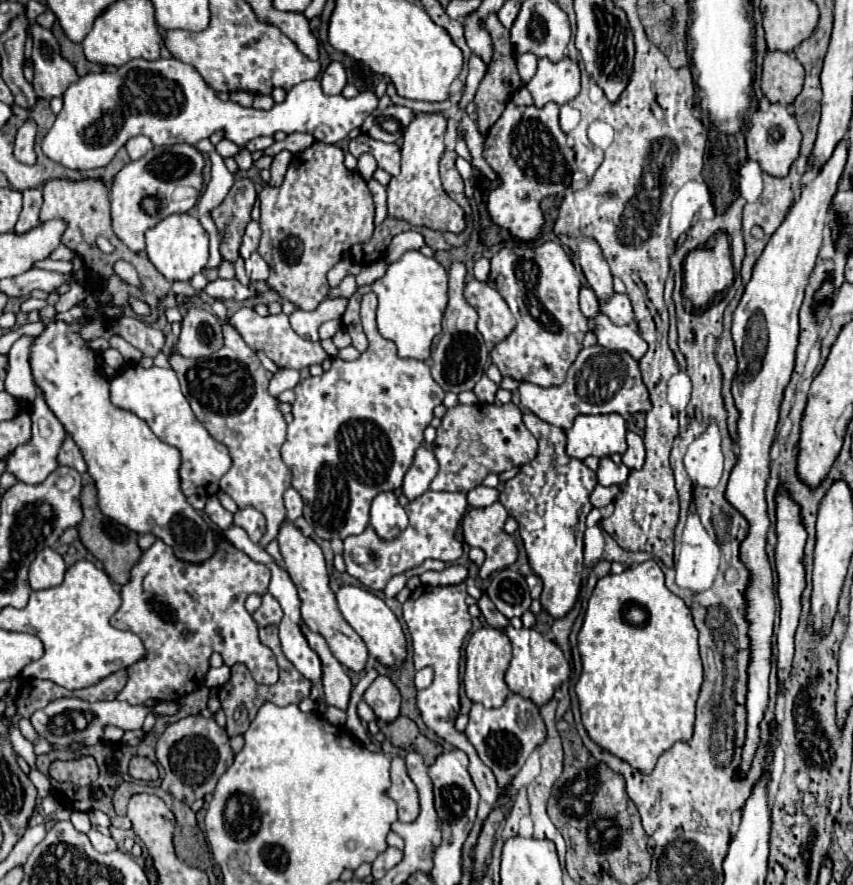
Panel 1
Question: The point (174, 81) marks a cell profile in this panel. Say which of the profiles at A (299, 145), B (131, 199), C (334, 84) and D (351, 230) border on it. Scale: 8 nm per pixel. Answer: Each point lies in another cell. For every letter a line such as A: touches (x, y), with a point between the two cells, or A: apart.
A: touches (305, 132)
B: touches (175, 143)
C: touches (324, 92)
D: touches (326, 142)

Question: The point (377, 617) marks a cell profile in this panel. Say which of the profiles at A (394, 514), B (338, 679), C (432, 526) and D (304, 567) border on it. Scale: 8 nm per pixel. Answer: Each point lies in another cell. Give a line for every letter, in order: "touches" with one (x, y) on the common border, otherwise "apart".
A: apart
B: apart
C: touches (369, 589)
D: touches (350, 625)

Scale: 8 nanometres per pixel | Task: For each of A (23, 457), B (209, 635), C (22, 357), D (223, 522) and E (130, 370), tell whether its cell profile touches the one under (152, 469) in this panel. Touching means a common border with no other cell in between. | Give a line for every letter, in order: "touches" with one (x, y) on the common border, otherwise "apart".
A: touches (52, 412)
B: touches (187, 561)
C: touches (30, 366)
D: touches (210, 522)
E: touches (152, 433)

